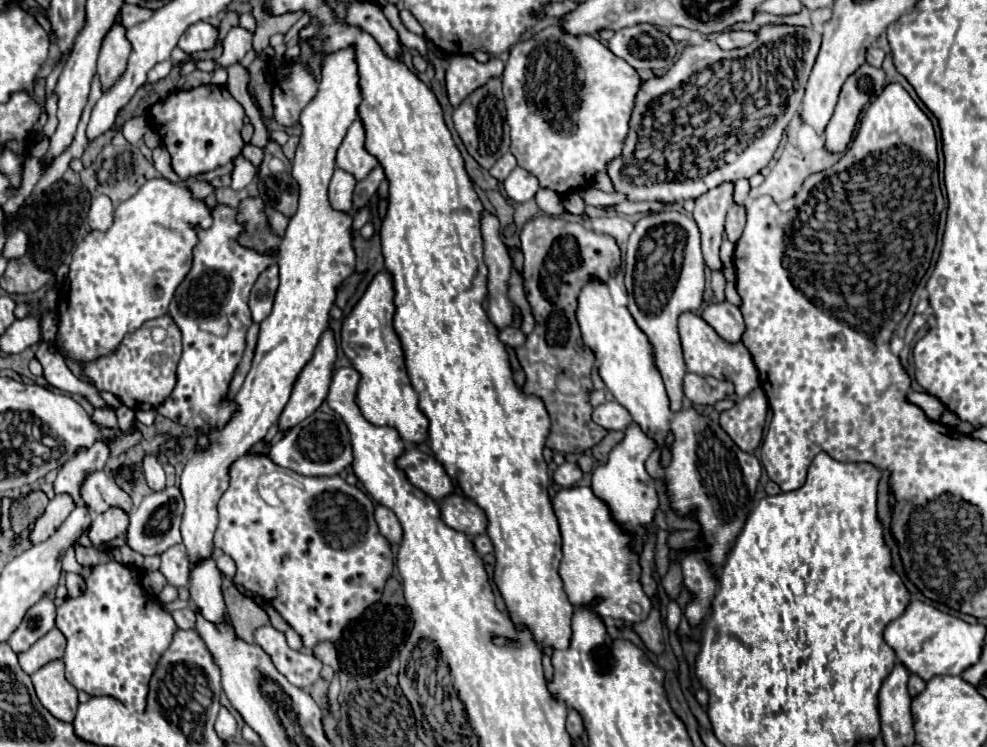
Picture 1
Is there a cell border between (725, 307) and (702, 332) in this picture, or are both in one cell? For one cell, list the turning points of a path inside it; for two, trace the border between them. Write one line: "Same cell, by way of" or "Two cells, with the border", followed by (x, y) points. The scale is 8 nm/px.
Two cells, with the border (702, 315), (703, 320), (725, 342), (729, 342), (729, 344), (742, 342)

